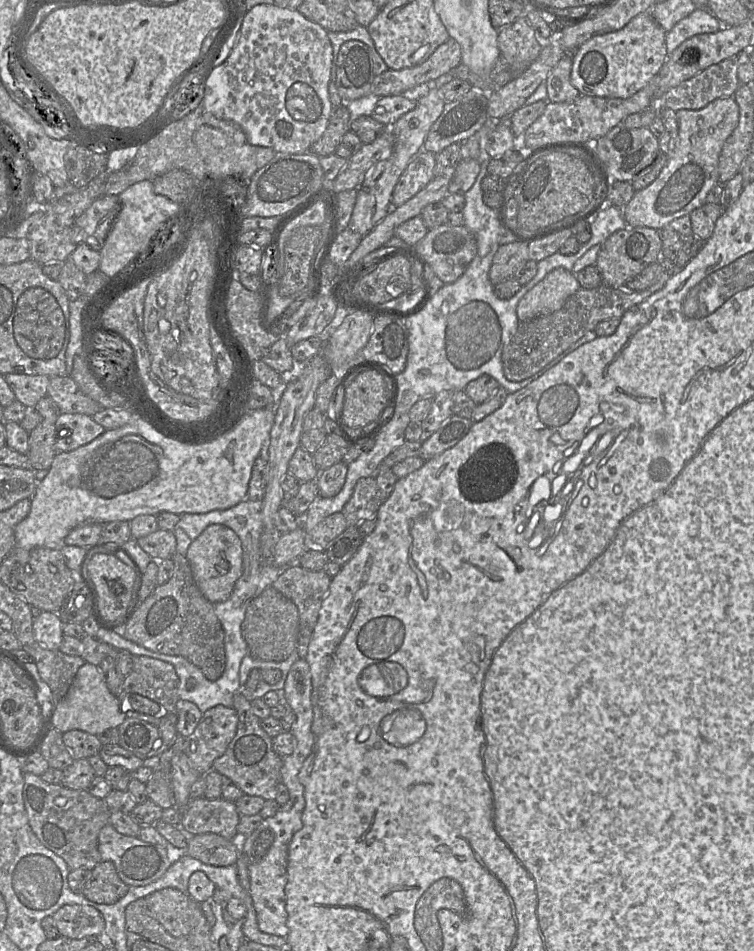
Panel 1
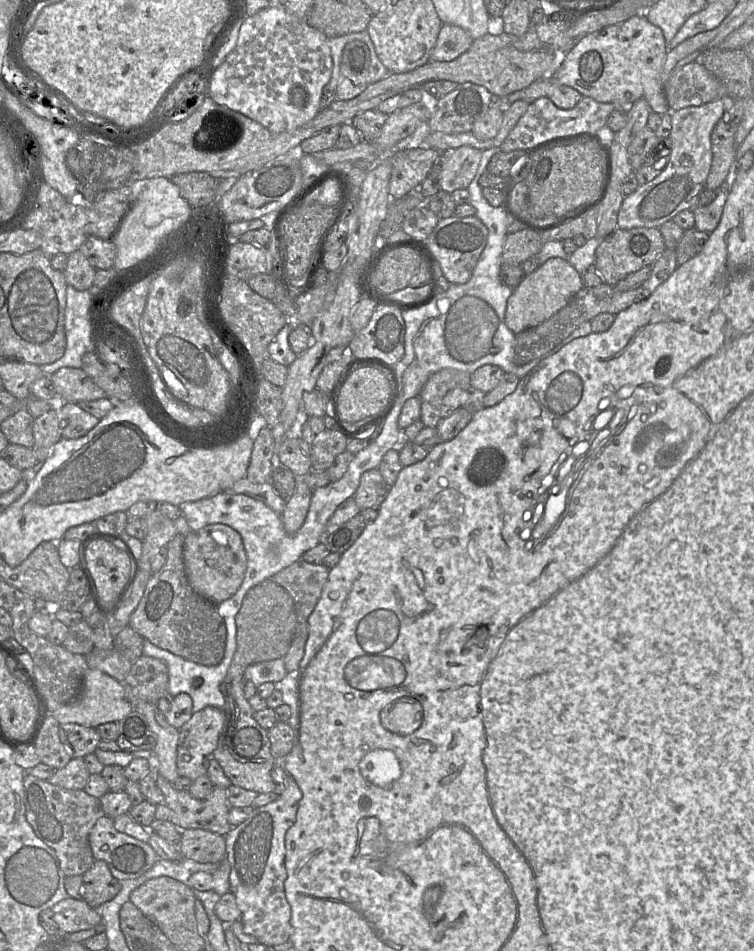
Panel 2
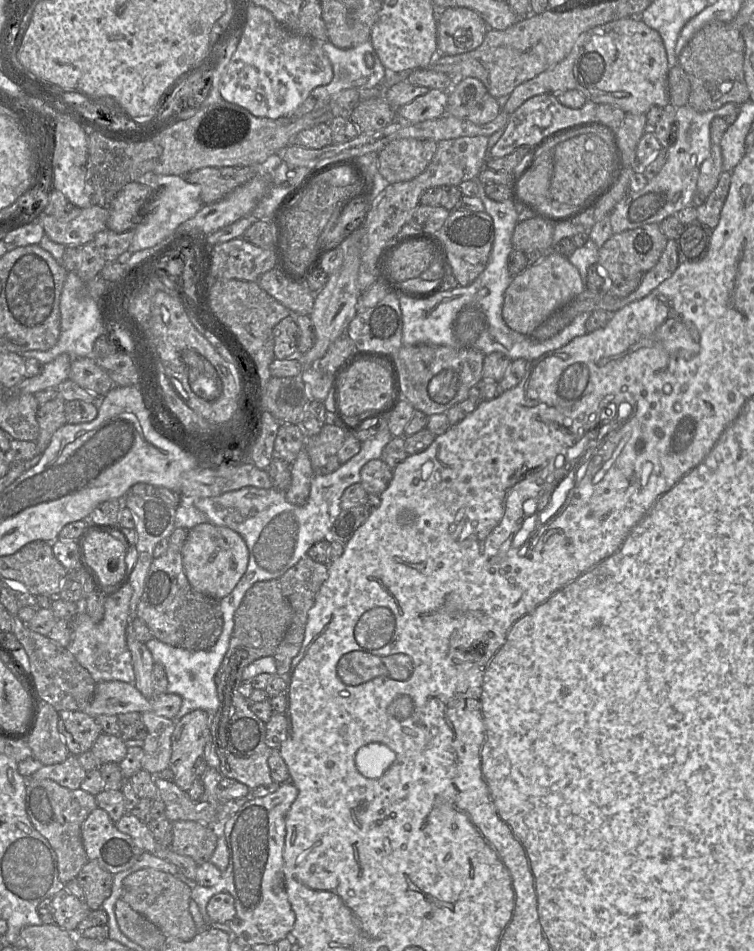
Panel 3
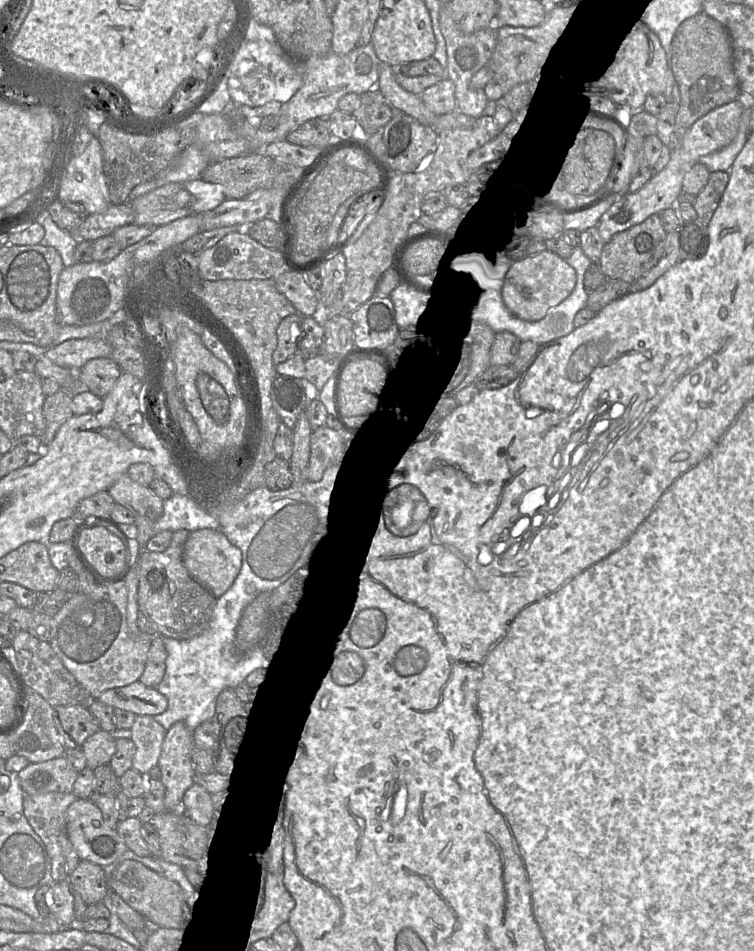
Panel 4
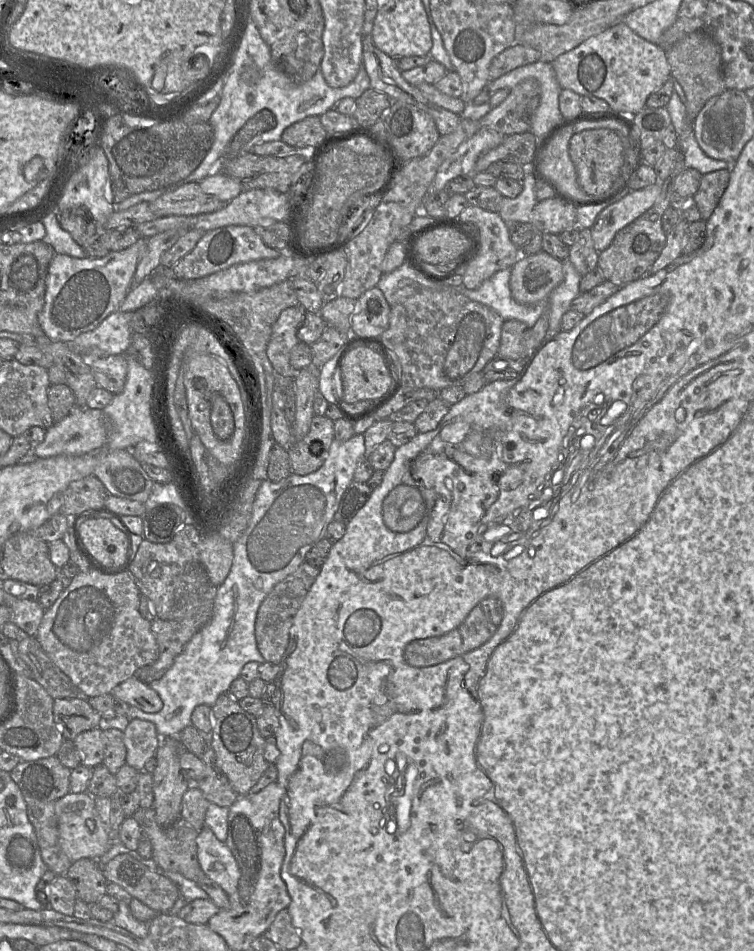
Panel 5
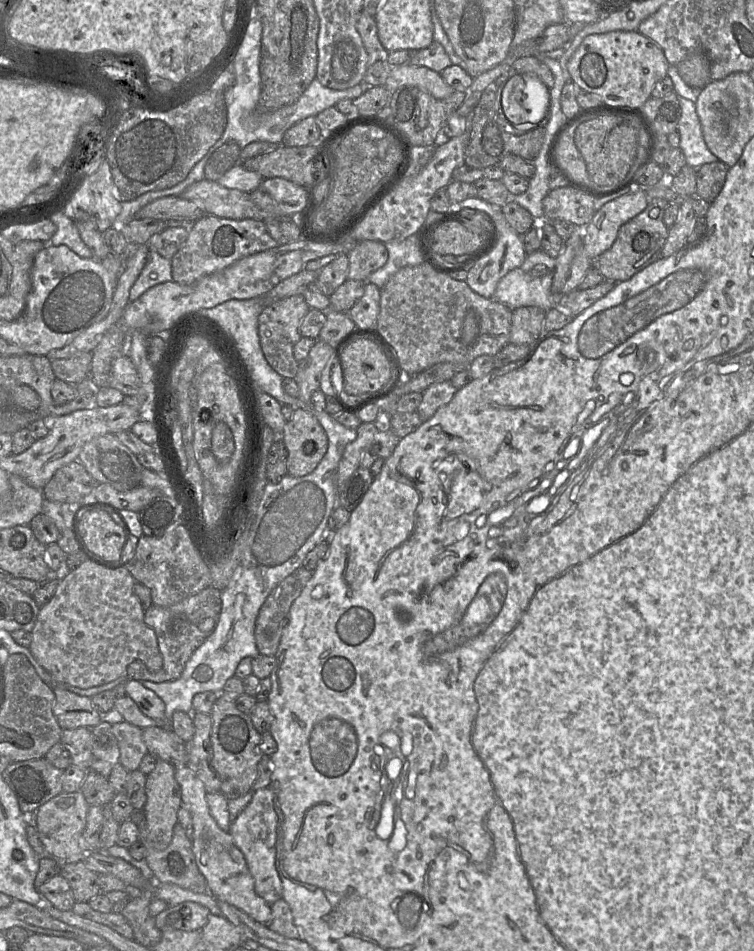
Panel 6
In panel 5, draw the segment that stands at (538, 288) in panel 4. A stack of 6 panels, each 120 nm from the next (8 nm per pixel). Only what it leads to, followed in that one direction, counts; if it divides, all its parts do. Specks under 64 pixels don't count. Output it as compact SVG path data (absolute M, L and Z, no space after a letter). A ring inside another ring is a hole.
M544 251L532 255L520 255L511 268L509 287L515 301L524 305L534 305L549 300L549 296L563 281L563 262Z

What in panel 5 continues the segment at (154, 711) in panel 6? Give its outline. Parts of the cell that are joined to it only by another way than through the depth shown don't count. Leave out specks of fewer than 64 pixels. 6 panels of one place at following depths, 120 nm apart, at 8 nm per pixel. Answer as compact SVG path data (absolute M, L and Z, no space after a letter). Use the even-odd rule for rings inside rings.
M134 676L117 685L111 694L146 713L158 713L163 708L159 694Z

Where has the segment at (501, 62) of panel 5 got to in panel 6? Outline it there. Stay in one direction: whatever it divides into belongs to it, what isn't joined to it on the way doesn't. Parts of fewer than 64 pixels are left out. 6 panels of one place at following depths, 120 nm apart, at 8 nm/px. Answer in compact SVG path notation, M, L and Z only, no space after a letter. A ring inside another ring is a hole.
M559 23L547 27L540 35L524 42L511 54L516 58L524 56L537 56L563 47L571 40L571 25L569 23Z

